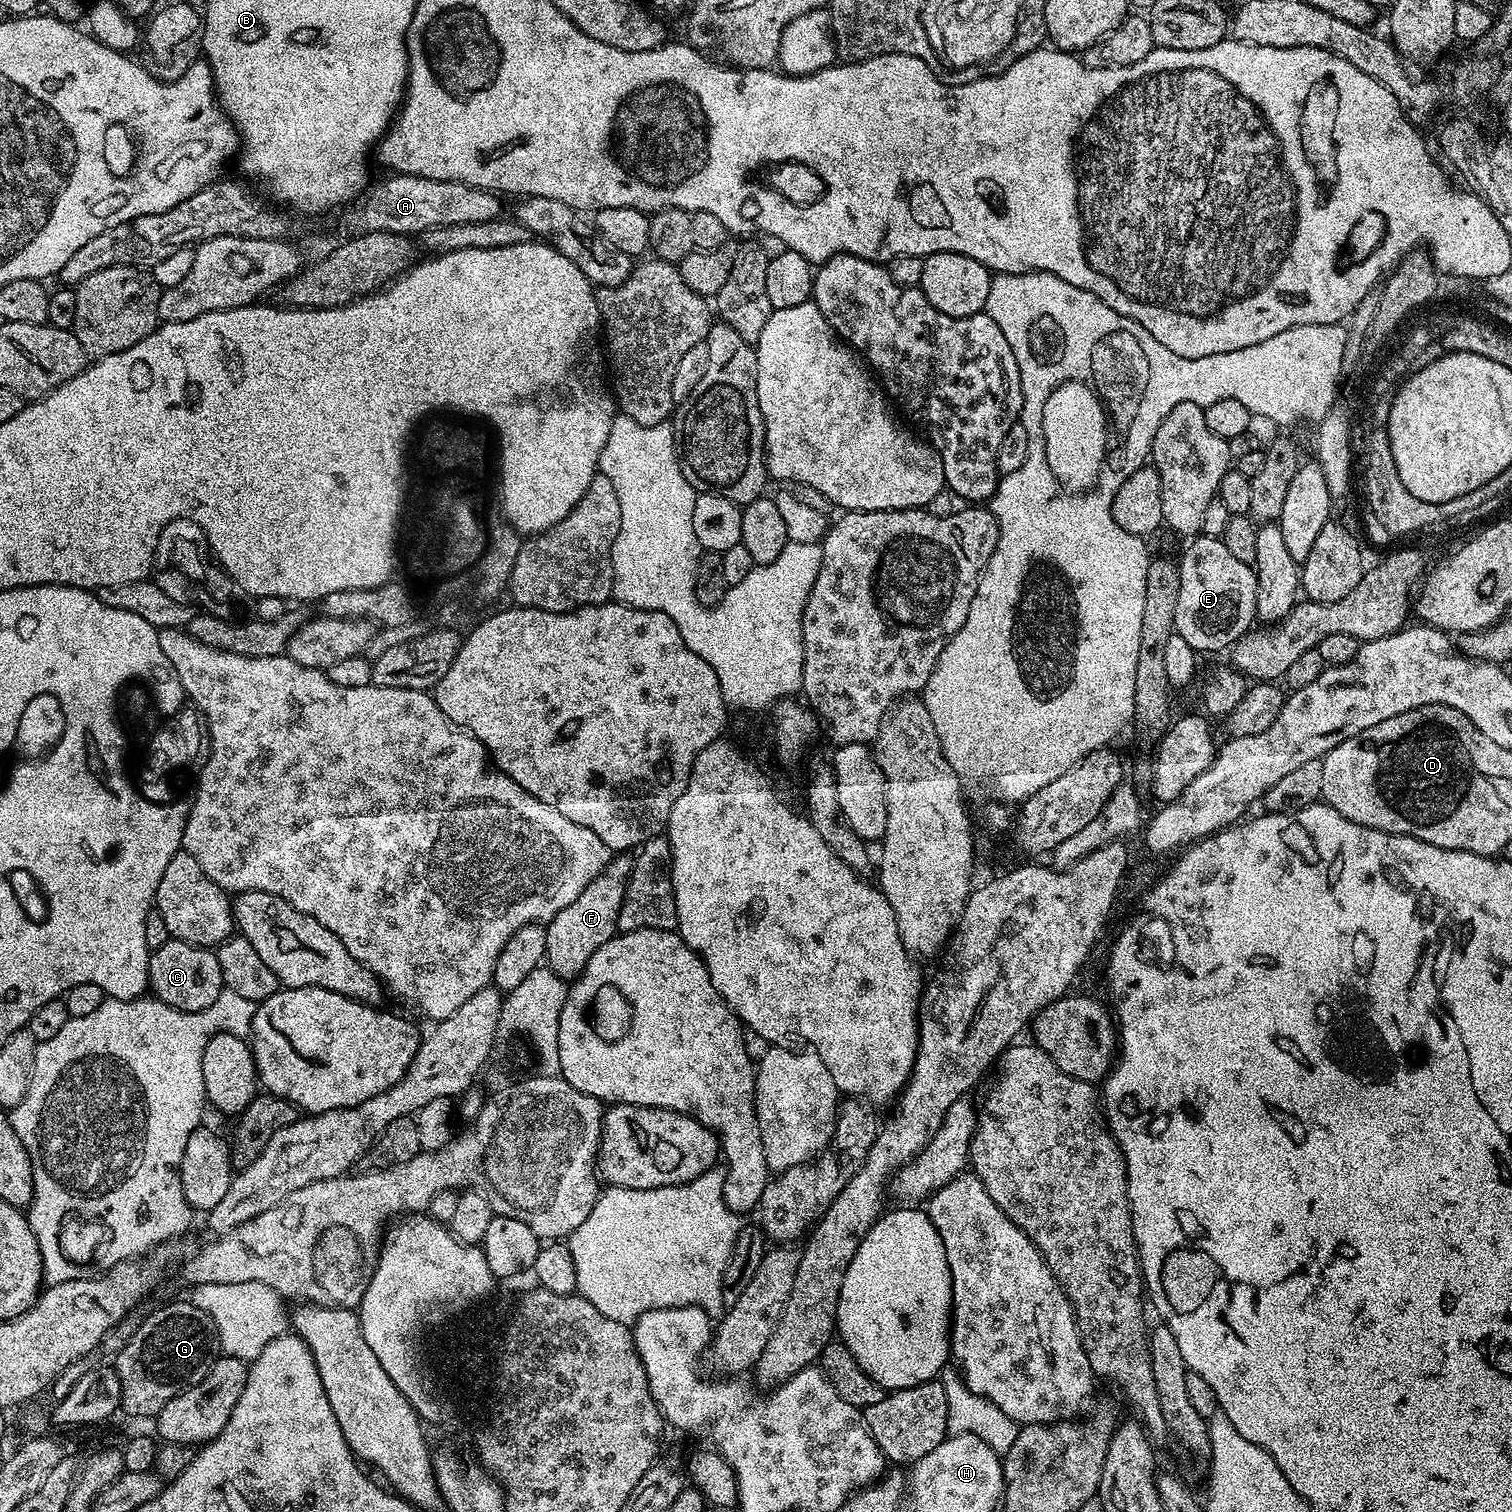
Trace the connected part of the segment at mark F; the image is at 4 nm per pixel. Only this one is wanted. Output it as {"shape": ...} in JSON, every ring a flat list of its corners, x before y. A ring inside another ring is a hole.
{"shape":[[628,854,613,855,602,874,598,874,598,878,594,878,594,882,590,882,590,886,586,886,586,890,582,890,582,894,578,894,578,898,574,898,570,906,566,906,566,910,558,910,558,914,554,914,554,918,547,921,544,959,547,967,561,979,575,981,584,971,586,962,594,958,594,950,598,950,598,946,617,935,618,910,622,910,622,902,626,898,632,861,633,857]]}

